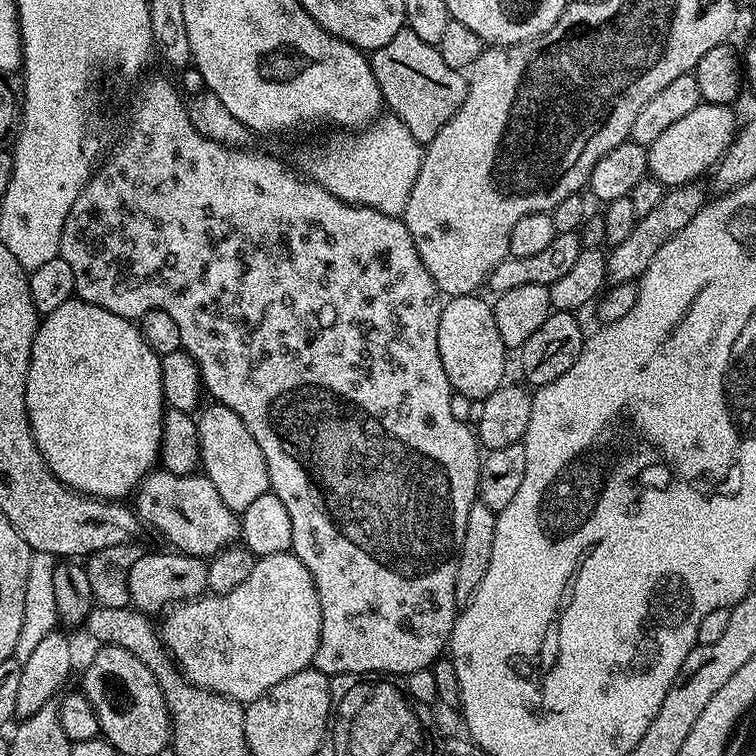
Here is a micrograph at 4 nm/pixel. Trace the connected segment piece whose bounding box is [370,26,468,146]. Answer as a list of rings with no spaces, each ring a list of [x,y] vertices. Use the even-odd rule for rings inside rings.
[[[406,26],[386,46],[375,49],[371,53],[372,73],[378,82],[381,101],[387,111],[397,116],[414,134],[421,146],[426,146],[458,114],[462,102],[466,102],[468,78],[461,69],[446,66],[439,47],[422,42],[418,34],[414,34]]]

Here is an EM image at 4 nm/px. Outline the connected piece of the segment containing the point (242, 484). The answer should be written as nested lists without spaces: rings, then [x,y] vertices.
[[[209,403],[204,413],[199,413],[196,420],[198,430],[198,446],[200,447],[200,468],[203,475],[214,482],[214,490],[218,490],[222,502],[231,512],[244,512],[246,506],[251,506],[261,494],[270,491],[268,482],[268,467],[262,454],[262,446],[254,442],[254,434],[246,430],[246,422],[230,410],[230,406]]]

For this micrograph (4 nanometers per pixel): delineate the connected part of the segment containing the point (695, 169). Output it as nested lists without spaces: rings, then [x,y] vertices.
[[[702,102],[690,114],[673,122],[663,134],[658,134],[654,142],[647,145],[648,171],[668,188],[678,188],[699,181],[700,175],[711,173],[720,163],[730,142],[738,131],[738,119],[727,104]]]

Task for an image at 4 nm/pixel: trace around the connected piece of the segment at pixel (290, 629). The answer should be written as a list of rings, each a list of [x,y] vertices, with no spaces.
[[[291,551],[259,557],[242,586],[221,596],[205,594],[183,601],[164,618],[158,631],[184,677],[241,702],[257,700],[282,678],[309,667],[315,661],[322,630],[314,578]]]

